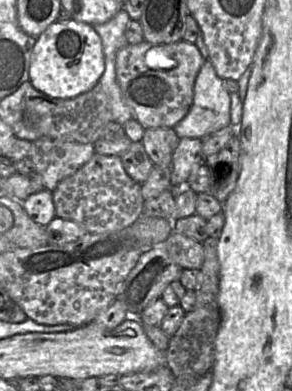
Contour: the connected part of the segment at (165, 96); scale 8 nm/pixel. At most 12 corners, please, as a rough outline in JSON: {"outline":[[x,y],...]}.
{"outline":[[143,40],[116,54],[116,78],[144,129],[190,110],[205,60],[194,43]]}

